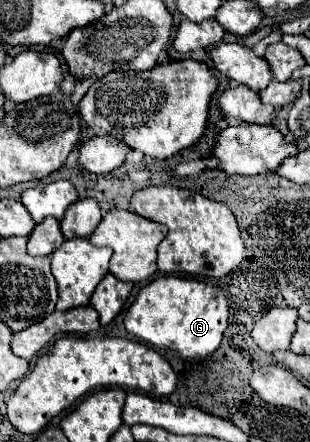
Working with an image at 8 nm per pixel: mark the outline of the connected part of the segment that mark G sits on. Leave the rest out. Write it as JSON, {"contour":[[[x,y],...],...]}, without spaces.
{"contour":[[[160,276],[146,284],[124,316],[124,326],[136,338],[178,352],[183,359],[199,360],[216,352],[228,326],[228,300],[218,286],[194,278]]]}

